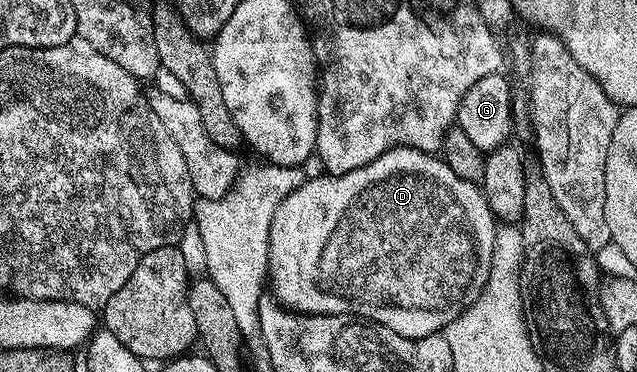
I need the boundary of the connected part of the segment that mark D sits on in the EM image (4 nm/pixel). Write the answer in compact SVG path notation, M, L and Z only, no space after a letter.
M390 148L385 154L378 156L373 162L369 162L365 166L361 166L357 170L349 170L349 174L341 174L340 176L332 176L330 174L318 174L319 176L307 178L303 184L297 186L292 193L277 206L276 213L273 214L272 226L269 230L268 236L268 264L267 273L269 277L269 292L276 300L285 308L291 309L292 312L306 314L309 316L341 316L350 314L358 316L365 320L372 320L374 324L385 326L389 330L393 330L397 334L401 334L405 338L425 338L426 336L434 336L442 333L450 326L453 321L464 312L467 308L471 307L477 297L483 293L483 287L487 285L487 279L491 277L491 263L493 262L493 250L495 249L495 229L497 221L493 213L489 210L487 200L483 197L483 189L479 184L470 184L465 182L465 178L457 178L457 174L453 174L453 170L449 170L449 166L438 155L430 152L422 152L416 148Z

